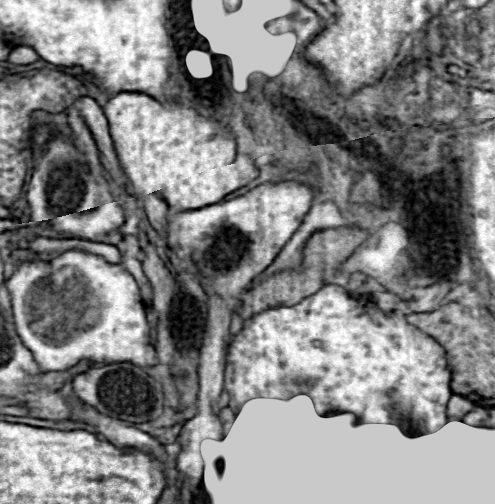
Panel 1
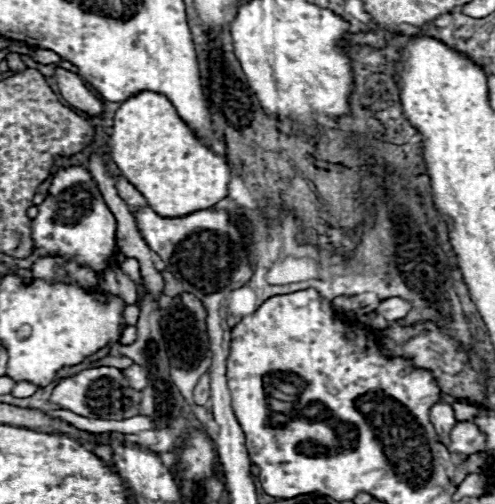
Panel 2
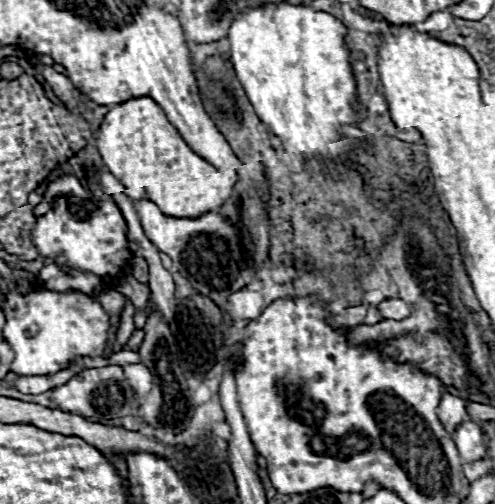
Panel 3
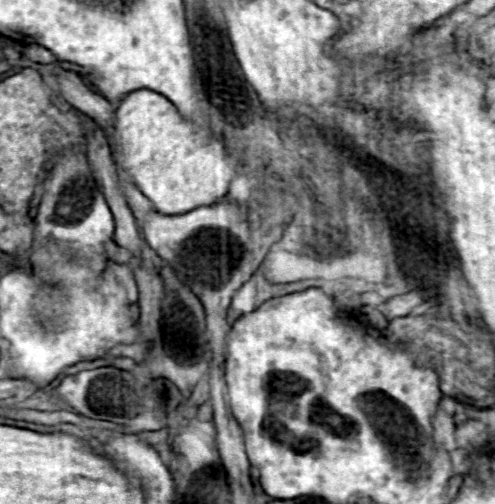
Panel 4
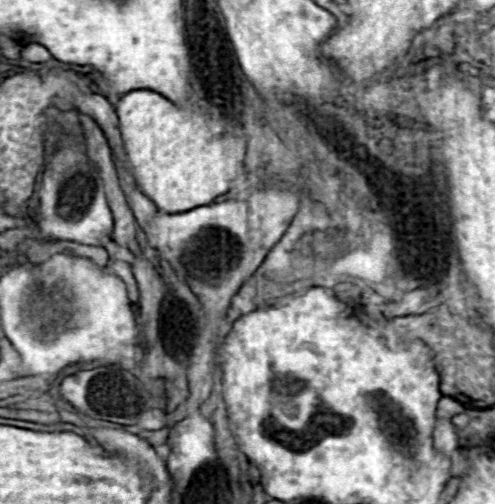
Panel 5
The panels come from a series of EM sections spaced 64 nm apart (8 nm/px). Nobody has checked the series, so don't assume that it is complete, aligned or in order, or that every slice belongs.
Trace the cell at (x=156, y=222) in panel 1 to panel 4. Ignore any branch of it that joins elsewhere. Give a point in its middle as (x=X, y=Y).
(x=141, y=206)

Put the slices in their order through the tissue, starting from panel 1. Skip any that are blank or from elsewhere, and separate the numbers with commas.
1, 5, 4, 2, 3

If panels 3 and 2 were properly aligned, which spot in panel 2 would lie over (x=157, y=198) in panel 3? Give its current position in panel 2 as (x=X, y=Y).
(x=149, y=200)

